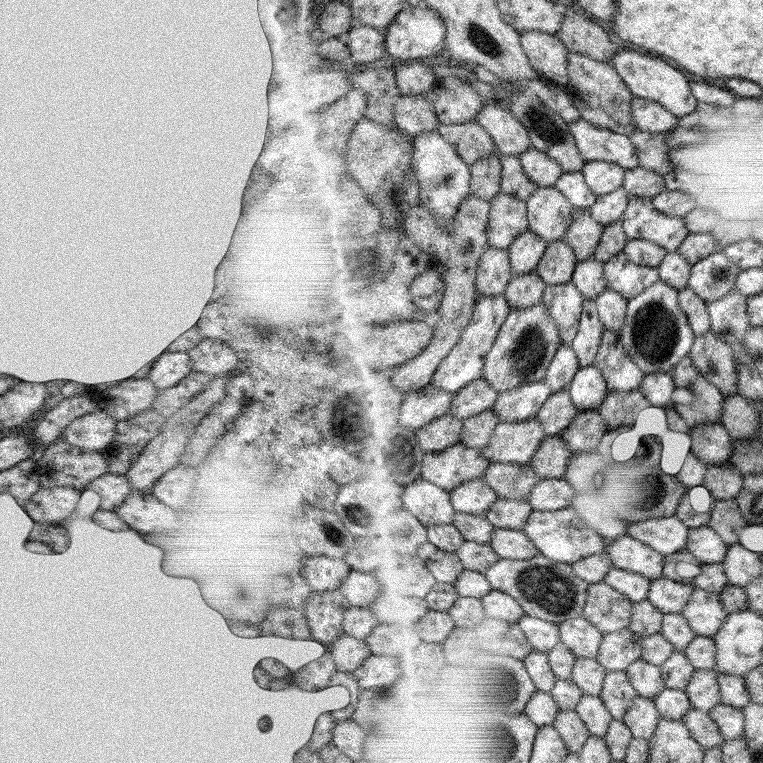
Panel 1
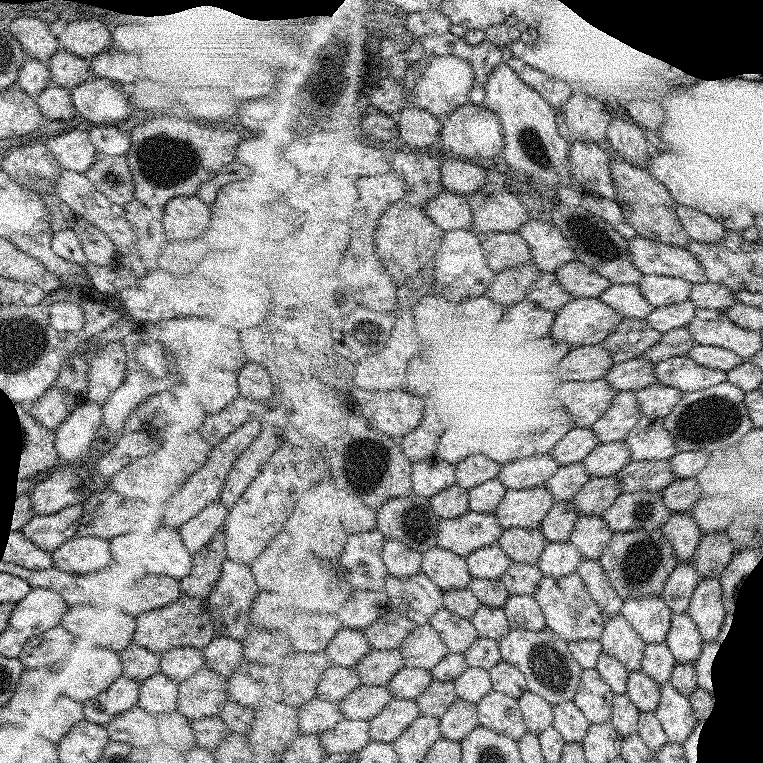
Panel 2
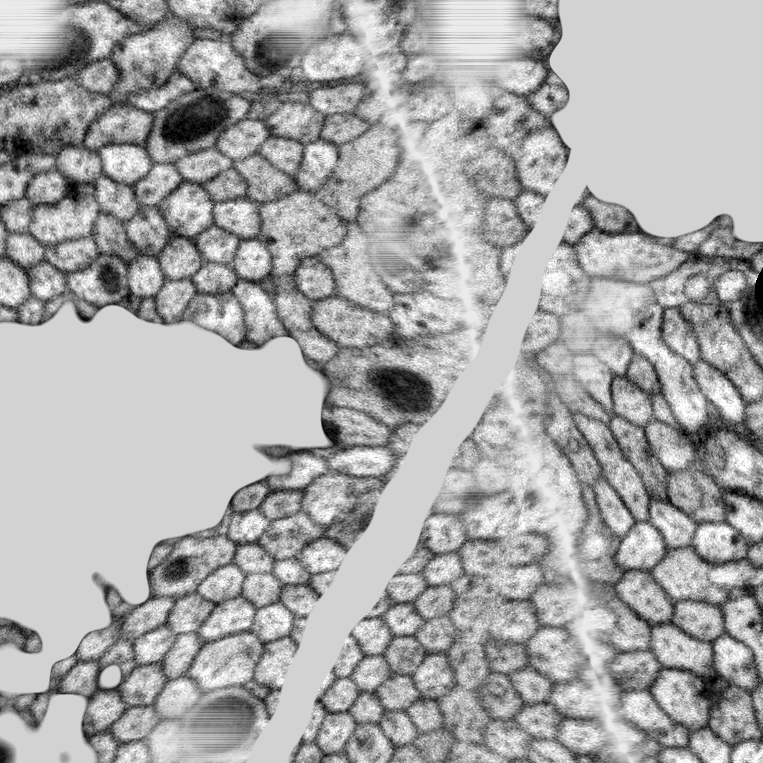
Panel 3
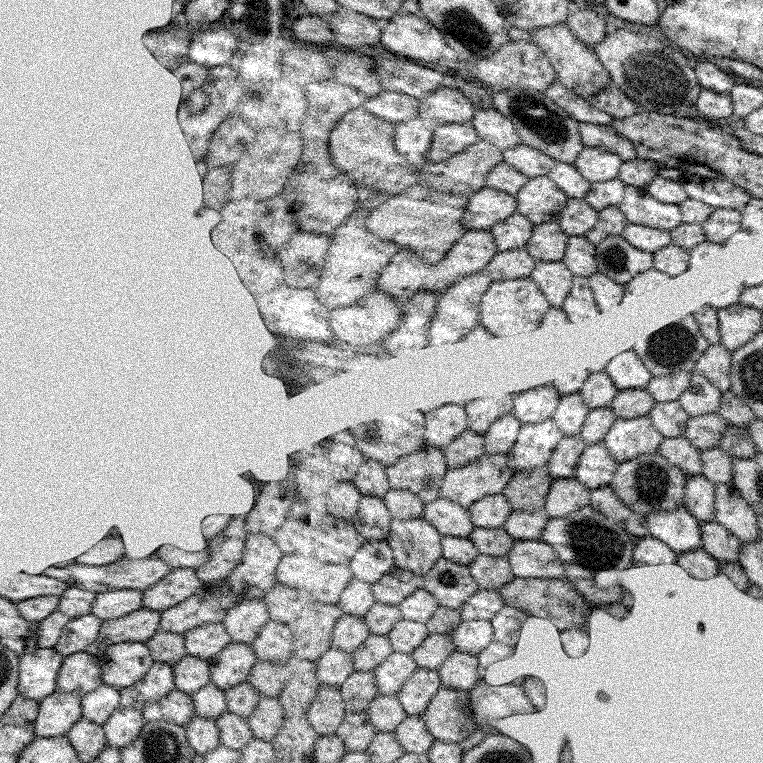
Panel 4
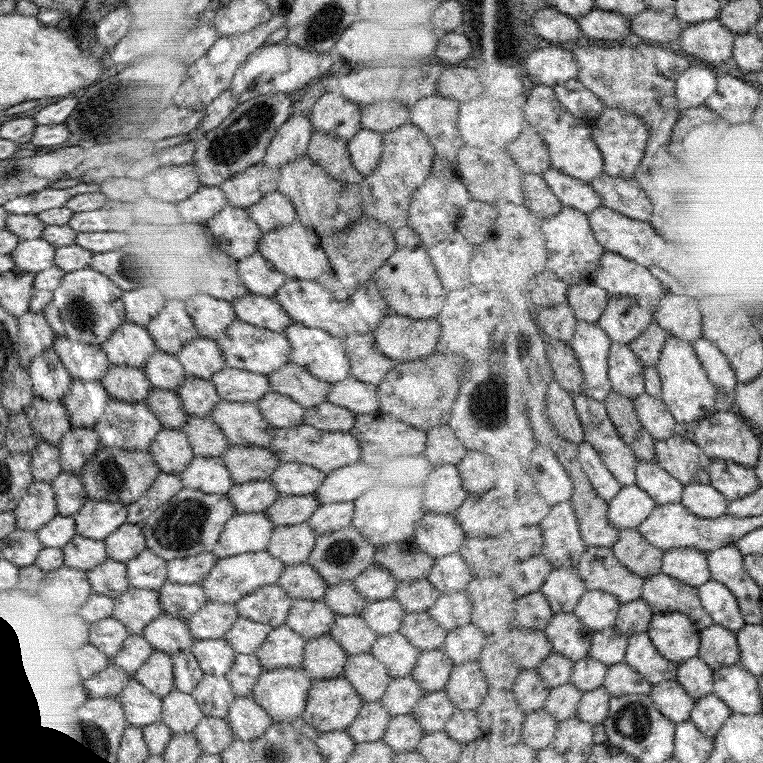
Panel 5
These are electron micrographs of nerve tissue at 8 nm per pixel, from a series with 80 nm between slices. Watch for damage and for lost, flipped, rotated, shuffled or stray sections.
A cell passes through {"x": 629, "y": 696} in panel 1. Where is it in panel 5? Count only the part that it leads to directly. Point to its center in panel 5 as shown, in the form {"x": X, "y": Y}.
{"x": 155, "y": 676}

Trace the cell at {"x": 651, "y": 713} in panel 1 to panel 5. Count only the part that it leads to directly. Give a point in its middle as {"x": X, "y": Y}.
{"x": 138, "y": 705}

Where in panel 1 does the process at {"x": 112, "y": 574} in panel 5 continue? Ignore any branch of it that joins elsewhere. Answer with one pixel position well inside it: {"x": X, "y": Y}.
{"x": 671, "y": 598}

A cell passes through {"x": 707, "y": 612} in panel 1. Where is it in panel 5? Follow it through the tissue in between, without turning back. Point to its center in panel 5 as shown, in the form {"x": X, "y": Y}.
{"x": 62, "y": 590}

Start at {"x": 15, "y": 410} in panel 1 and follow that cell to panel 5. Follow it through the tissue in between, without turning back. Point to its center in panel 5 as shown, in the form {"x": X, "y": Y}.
{"x": 719, "y": 371}

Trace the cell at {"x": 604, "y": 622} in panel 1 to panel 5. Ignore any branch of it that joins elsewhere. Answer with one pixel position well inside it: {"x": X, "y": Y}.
{"x": 180, "y": 600}

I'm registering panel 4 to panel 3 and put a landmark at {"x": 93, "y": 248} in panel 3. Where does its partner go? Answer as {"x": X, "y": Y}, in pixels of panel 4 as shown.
{"x": 626, "y": 234}

